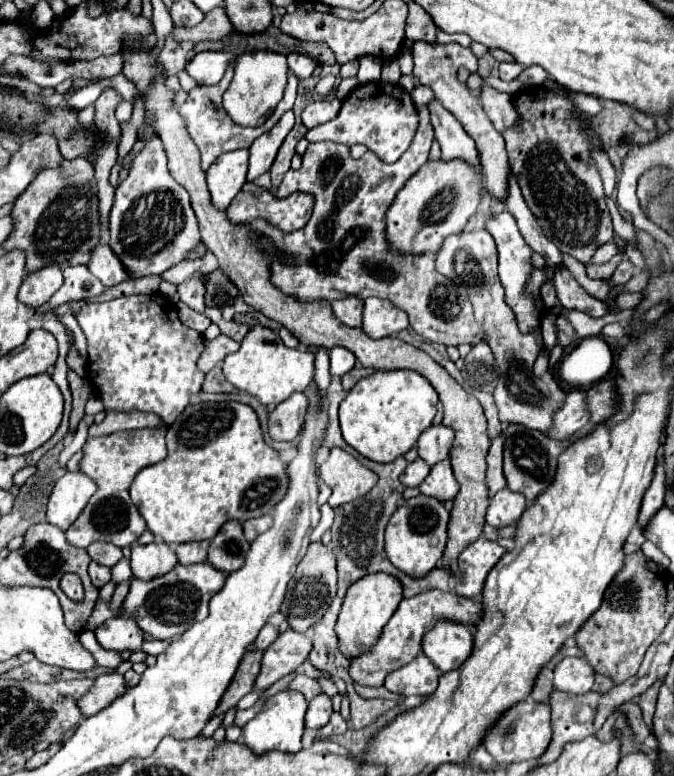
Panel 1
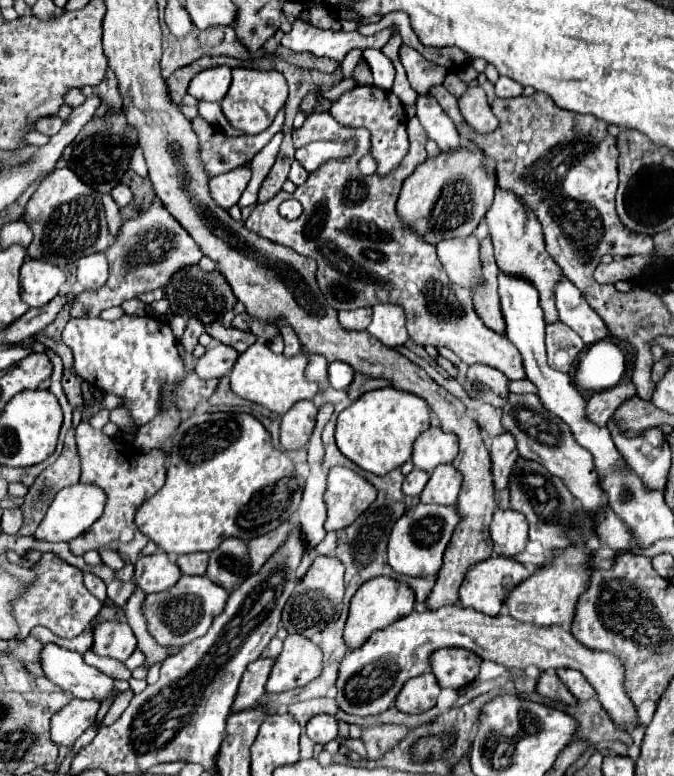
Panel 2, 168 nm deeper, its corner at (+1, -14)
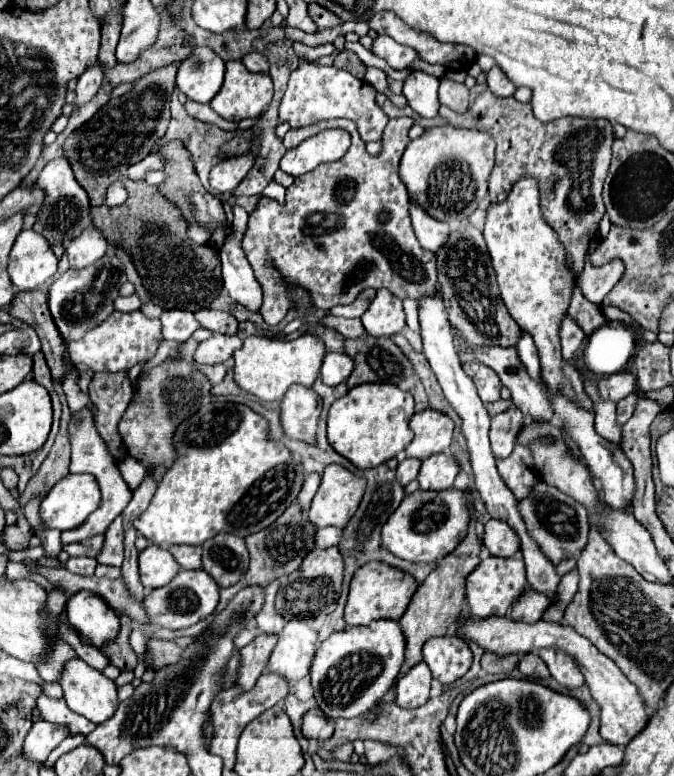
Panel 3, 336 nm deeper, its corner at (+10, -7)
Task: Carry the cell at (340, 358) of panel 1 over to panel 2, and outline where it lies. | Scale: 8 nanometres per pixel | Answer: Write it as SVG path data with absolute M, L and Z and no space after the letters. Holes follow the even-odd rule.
M331 362L329 364L329 384L335 390L347 390L353 376L355 376L355 372L349 364L345 364L345 362Z

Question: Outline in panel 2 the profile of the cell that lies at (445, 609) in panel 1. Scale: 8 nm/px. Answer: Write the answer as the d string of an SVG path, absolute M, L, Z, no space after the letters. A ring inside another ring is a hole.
M441 606L437 610L413 610L409 616L393 622L391 626L377 630L361 648L349 652L339 664L337 678L337 704L349 714L371 716L385 712L393 706L395 696L403 684L429 670L429 654L439 648L467 648L481 656L483 660L493 660L507 668L527 668L535 664L539 670L549 668L575 668L597 690L599 702L611 714L611 718L621 726L637 724L637 712L633 702L623 690L623 666L609 652L595 652L579 644L573 634L563 626L541 628L535 624L525 624L509 614L487 616L473 608L461 606Z

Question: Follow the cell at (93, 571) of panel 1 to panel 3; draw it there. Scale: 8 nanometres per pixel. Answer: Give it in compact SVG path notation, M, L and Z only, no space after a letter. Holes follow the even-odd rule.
M70 557L66 561L66 569L70 573L76 573L76 575L94 575L94 567L96 567L96 559L92 557Z

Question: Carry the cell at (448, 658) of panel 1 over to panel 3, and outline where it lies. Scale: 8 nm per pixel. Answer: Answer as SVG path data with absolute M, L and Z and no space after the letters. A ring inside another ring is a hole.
M442 635L426 641L424 661L434 679L438 679L442 685L450 685L470 669L472 651L464 639L456 635Z

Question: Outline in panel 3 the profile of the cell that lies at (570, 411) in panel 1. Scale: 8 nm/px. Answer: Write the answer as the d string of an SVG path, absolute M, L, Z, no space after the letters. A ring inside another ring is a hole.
M620 371L600 381L600 395L610 401L620 401L628 397L638 387L638 377L632 371Z

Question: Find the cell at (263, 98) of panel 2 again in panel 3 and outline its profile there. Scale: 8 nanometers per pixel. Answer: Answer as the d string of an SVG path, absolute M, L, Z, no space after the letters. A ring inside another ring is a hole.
M242 61L226 63L226 77L210 107L226 121L258 117L272 101L272 79L264 73L250 73Z

